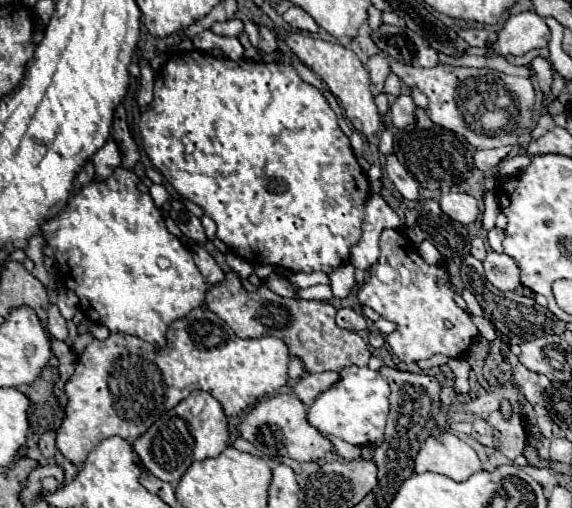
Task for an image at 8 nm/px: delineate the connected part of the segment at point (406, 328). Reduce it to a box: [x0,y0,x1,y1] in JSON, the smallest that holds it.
[358,229,478,363]

